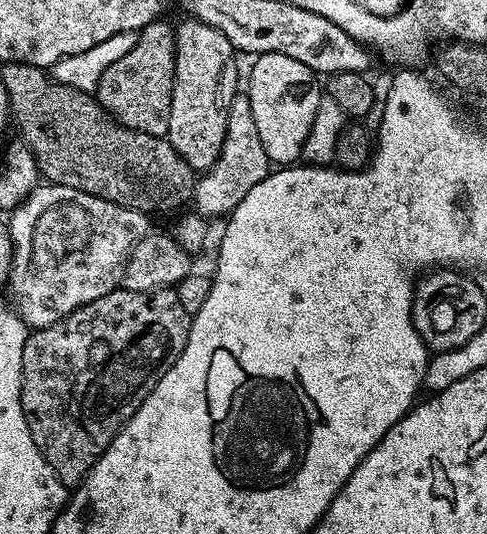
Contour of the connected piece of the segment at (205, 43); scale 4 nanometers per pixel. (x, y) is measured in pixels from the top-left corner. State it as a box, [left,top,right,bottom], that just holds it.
[165,17,241,172]

